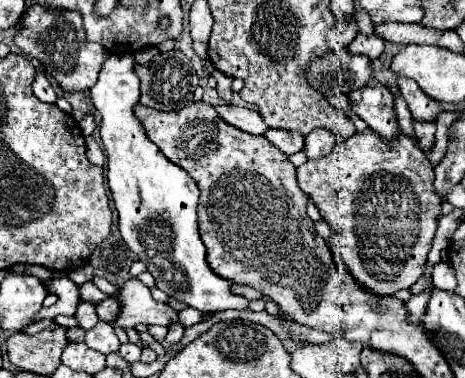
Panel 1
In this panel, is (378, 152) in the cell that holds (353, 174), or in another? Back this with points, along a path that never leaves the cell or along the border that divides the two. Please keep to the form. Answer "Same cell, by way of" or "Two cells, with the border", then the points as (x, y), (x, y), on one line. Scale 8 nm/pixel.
Same cell, by way of (365, 164)

